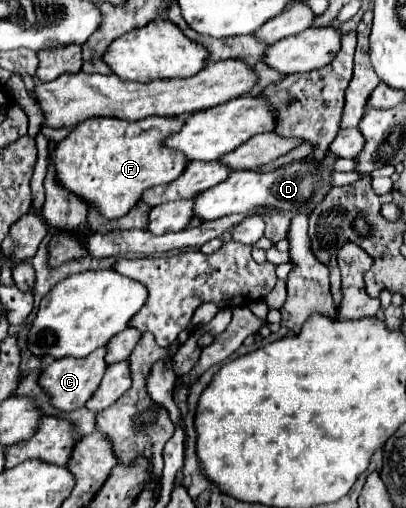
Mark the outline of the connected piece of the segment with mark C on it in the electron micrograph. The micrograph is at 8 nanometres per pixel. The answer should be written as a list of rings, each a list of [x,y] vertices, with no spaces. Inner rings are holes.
[[[98,348],[94,350],[94,354],[88,354],[86,358],[60,358],[54,360],[52,364],[48,364],[38,378],[38,386],[44,390],[44,394],[50,398],[50,404],[60,410],[60,412],[70,412],[76,408],[82,408],[86,404],[86,400],[94,394],[94,390],[98,388],[104,370],[106,370],[106,362],[104,362],[104,354],[106,348]]]

